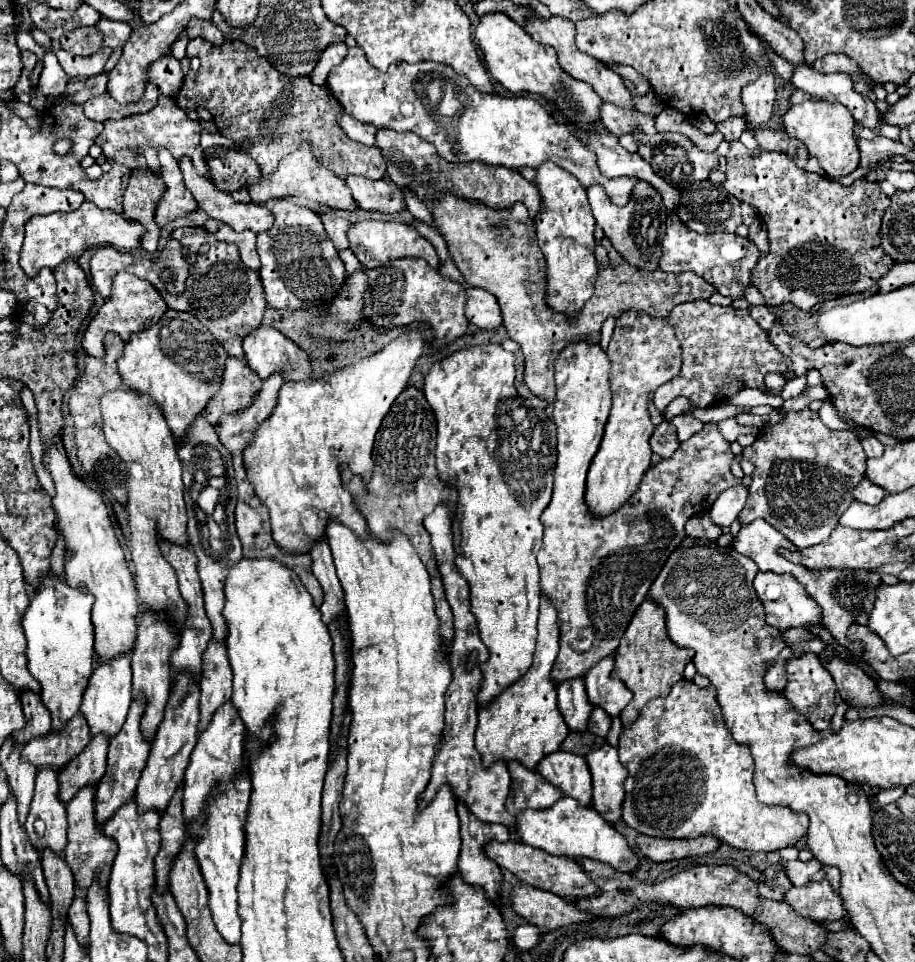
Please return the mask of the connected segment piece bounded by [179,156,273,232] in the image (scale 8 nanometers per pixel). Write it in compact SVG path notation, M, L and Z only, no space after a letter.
M185 156L179 160L179 168L183 172L183 178L185 178L185 186L187 190L193 194L193 198L197 200L197 206L203 208L211 218L215 220L221 220L225 224L229 224L233 230L241 232L245 228L253 230L253 232L263 232L267 228L273 226L273 214L271 210L265 206L265 204L253 204L253 202L235 202L235 198L229 194L229 192L223 192L219 190L207 176L199 176L191 164L191 160L187 160Z

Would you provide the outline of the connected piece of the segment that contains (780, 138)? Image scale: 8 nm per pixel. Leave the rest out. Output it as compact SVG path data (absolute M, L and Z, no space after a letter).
M759 128L759 130L755 130L755 140L763 150L771 150L771 152L777 150L777 152L785 152L785 154L793 156L799 166L805 166L809 160L807 148L803 148L803 144L799 144L799 140L789 138L785 130Z

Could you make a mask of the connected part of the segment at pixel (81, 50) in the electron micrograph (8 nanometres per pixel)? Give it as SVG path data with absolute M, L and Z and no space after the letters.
M93 26L93 28L79 28L67 36L61 38L61 46L67 52L79 54L79 56L91 56L101 48L101 32Z

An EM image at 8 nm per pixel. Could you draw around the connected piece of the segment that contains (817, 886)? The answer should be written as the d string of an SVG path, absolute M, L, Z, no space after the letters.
M827 880L809 882L805 886L793 886L785 894L785 900L801 916L807 916L807 918L813 918L819 922L839 920L847 914L841 894L835 892L831 888L831 884L827 884Z

